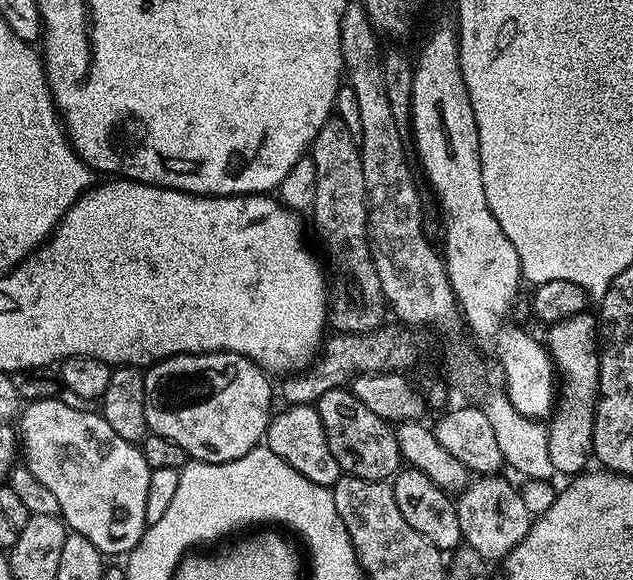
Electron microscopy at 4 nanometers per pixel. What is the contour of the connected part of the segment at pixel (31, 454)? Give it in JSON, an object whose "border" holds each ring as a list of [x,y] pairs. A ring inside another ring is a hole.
{"border":[[[64,398],[25,403],[18,417],[18,440],[22,445],[23,463],[46,490],[54,493],[60,516],[72,532],[94,542],[96,549],[108,558],[123,557],[138,546],[149,526],[146,522],[146,489],[150,486],[152,469],[143,451],[135,443],[120,438],[99,411],[83,412],[67,404]]]}

